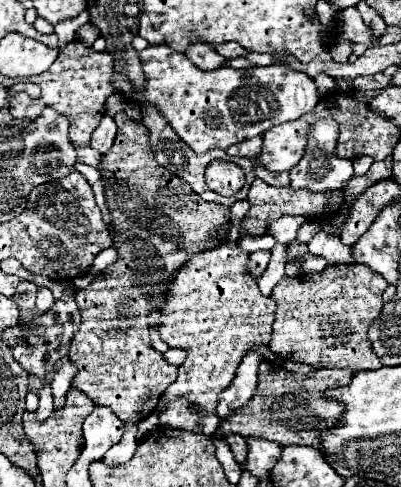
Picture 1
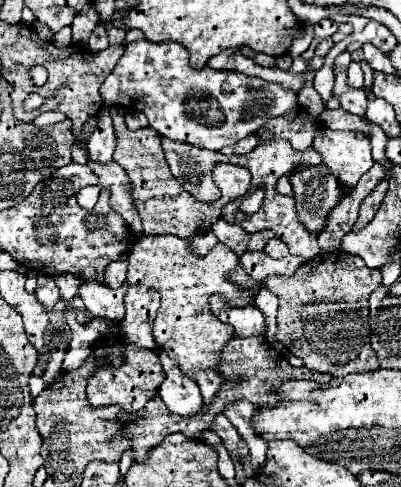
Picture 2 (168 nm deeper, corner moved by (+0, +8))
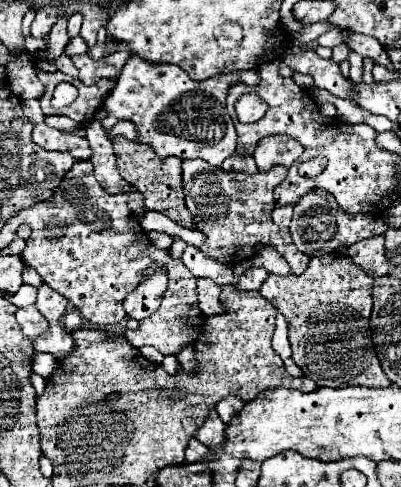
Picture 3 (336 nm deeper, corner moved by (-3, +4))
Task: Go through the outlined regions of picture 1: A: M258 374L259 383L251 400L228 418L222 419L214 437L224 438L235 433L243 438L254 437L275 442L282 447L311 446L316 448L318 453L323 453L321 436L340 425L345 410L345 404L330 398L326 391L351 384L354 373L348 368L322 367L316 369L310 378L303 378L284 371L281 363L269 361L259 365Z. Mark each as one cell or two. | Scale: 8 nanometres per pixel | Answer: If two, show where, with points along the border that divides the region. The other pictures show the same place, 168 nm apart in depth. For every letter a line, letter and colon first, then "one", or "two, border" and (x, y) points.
A: one

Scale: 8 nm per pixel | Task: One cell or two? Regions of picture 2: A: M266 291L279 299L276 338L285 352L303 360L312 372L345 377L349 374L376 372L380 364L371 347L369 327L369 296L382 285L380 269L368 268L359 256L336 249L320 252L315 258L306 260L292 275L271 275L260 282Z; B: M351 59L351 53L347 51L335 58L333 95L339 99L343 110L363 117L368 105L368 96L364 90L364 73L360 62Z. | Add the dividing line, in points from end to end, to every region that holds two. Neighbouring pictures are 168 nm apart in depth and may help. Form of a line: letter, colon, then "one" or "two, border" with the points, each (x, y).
A: one
B: two, border (352, 61), (347, 68), (347, 82), (353, 87), (363, 88)

